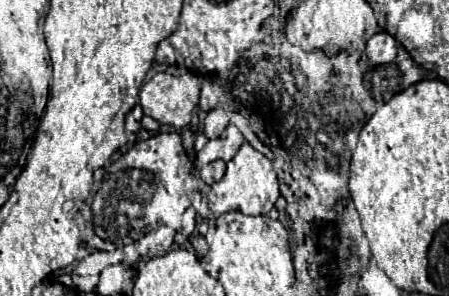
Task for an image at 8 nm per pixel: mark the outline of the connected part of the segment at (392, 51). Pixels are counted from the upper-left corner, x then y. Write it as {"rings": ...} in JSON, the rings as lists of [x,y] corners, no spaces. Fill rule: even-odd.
{"rings":[[[377,33],[373,35],[367,45],[365,45],[365,55],[371,63],[389,63],[395,59],[397,55],[397,47],[395,47],[395,39],[387,33]]]}

